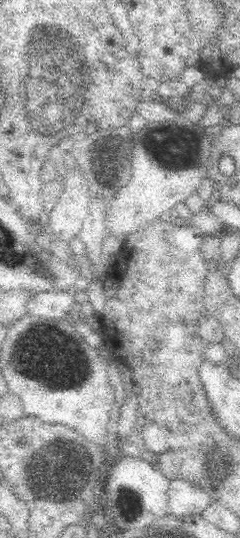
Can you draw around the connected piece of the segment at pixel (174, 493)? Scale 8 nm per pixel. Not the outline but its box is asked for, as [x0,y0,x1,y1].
[167,478,212,517]

